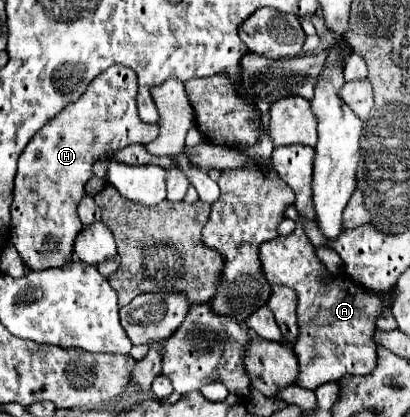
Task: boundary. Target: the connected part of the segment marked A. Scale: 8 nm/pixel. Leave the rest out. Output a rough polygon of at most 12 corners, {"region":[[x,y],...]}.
{"region":[[303,224],[259,250],[297,292],[297,386],[369,374],[393,294],[325,276]]}

